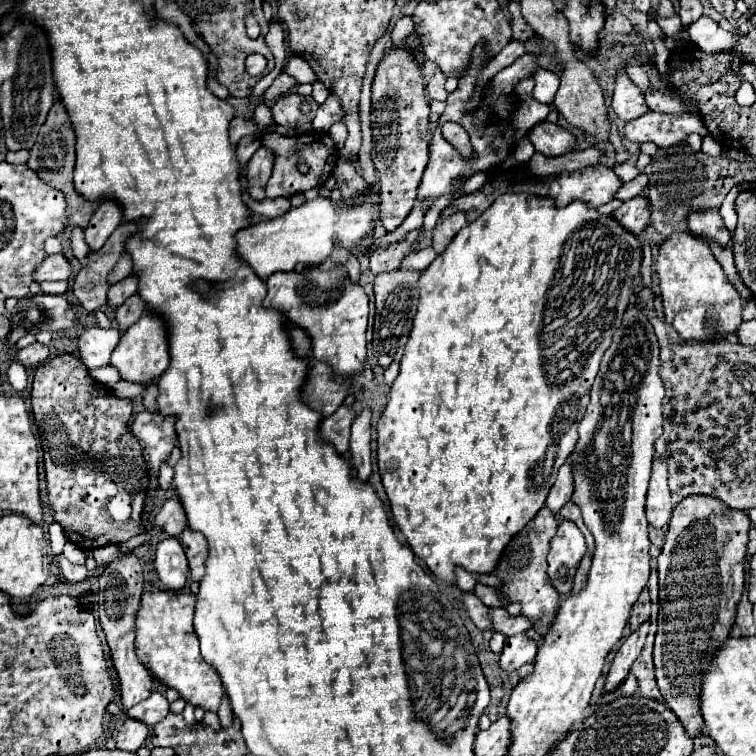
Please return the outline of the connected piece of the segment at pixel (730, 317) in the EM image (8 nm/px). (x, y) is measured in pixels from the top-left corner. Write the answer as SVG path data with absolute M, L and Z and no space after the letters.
M691 232L671 234L661 248L655 262L659 288L665 308L665 322L669 322L681 338L697 342L723 342L727 334L735 334L743 322L743 298L727 280L721 264L711 254L711 248Z

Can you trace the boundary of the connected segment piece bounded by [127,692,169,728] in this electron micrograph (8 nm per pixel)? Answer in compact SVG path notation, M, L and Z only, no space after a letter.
M153 692L149 698L145 698L145 702L139 702L137 706L127 710L127 716L145 722L149 728L161 722L167 714L169 714L169 702L161 692Z

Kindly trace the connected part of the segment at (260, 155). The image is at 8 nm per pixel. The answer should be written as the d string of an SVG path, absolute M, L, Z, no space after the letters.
M259 148L245 166L247 192L253 200L261 202L265 198L265 184L271 176L271 170L273 170L273 152L267 148Z

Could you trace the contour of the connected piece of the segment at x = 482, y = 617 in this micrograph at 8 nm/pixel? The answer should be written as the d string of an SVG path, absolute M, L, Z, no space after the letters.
M463 592L463 604L465 604L465 610L467 610L469 618L473 620L473 624L475 624L479 630L489 628L487 606L483 606L483 602L481 602L473 592Z

